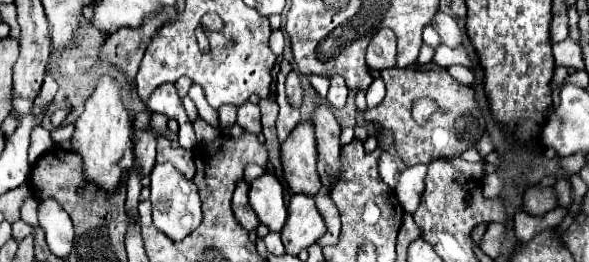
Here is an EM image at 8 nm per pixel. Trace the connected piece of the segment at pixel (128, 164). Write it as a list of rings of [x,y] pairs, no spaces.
[[[103,75],[97,83],[97,89],[85,103],[85,111],[79,115],[75,123],[75,133],[71,137],[73,151],[83,157],[83,167],[87,181],[95,181],[101,189],[113,193],[119,187],[119,177],[125,169],[133,167],[133,117],[129,109],[121,101],[121,87],[119,83]]]

